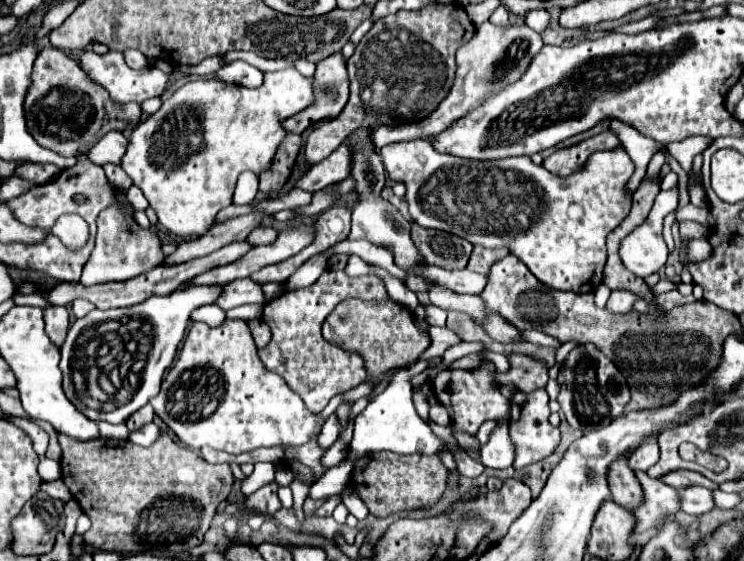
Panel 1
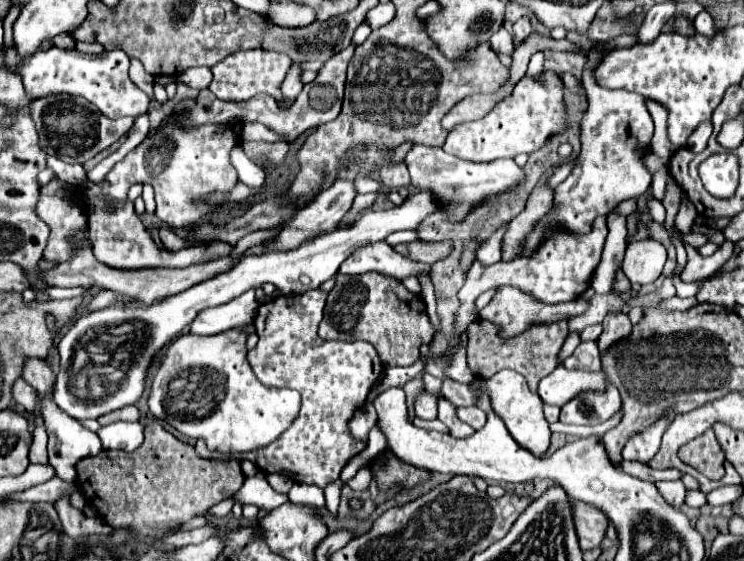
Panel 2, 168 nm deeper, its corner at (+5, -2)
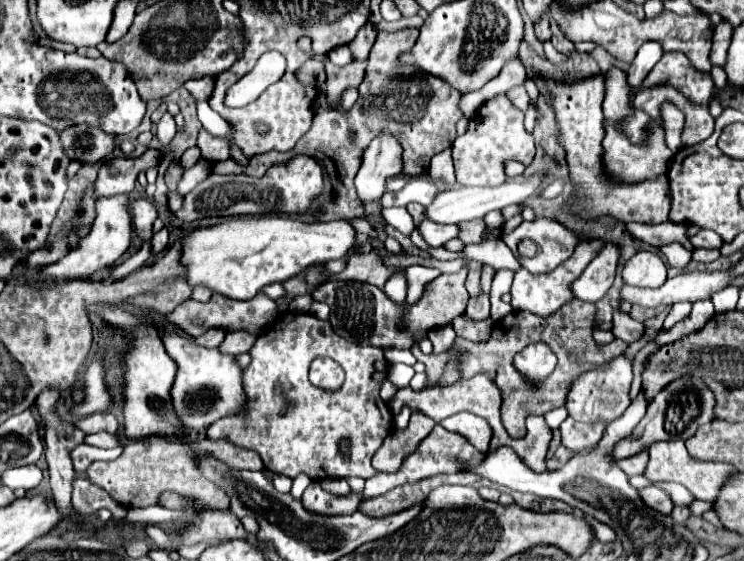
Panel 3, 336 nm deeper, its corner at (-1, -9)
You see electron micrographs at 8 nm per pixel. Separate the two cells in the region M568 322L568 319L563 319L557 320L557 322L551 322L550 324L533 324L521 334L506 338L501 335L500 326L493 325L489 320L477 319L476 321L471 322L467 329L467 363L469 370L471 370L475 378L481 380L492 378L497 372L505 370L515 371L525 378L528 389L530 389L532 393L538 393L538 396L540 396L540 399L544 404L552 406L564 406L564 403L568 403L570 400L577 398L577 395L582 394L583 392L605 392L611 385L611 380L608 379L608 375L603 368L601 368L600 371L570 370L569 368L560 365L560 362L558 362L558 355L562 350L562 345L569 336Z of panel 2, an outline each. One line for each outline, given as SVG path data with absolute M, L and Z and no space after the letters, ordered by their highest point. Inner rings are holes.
M477 319L467 329L467 363L475 378L487 380L501 371L515 371L525 378L528 389L537 393L539 383L552 373L557 366L564 341L569 336L568 319L557 320L550 324L533 324L521 334L506 338L501 335L501 328L489 320Z
M563 365L557 366L539 383L538 396L544 404L564 406L583 392L603 393L611 385L605 370L570 370Z

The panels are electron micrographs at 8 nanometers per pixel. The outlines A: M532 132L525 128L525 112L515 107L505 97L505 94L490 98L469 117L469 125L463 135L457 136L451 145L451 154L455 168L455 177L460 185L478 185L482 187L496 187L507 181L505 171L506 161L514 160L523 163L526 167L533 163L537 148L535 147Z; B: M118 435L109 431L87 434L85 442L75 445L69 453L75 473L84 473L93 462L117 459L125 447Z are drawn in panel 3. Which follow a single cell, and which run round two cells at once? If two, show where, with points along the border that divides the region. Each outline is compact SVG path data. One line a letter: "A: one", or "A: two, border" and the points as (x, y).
A: one
B: two, border (84, 442), (100, 447), (123, 447)

